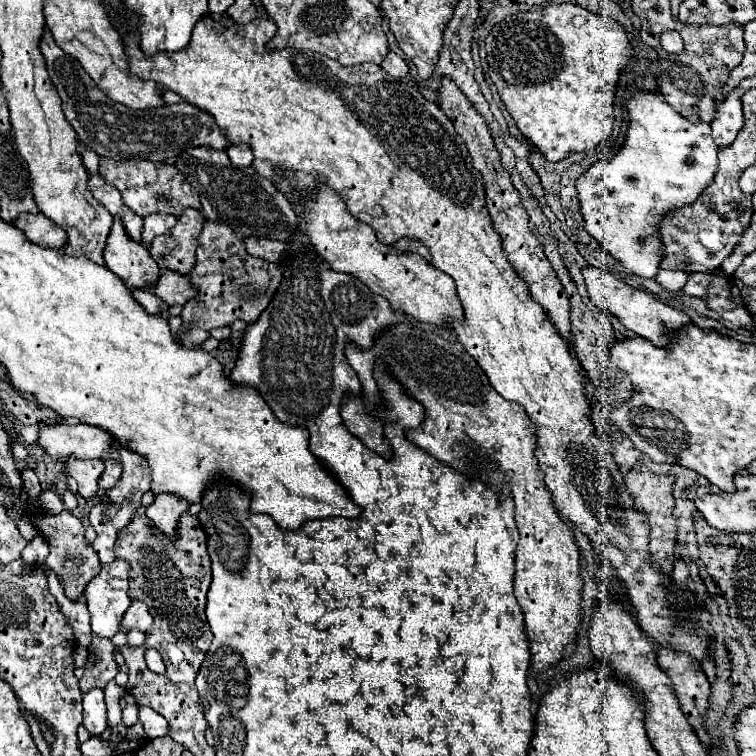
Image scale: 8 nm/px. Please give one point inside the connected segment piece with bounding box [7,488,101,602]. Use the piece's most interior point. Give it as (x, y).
(72, 558)

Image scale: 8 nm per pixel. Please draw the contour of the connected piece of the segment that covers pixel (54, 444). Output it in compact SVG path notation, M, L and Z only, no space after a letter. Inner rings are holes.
M89 424L77 426L45 426L39 430L39 446L61 466L65 466L67 458L101 458L109 454L113 448L107 444L107 432L99 432L99 428Z

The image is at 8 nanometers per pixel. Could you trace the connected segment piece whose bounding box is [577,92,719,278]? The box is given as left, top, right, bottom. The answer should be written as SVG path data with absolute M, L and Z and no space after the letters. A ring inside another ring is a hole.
M635 94L629 100L631 124L627 140L619 154L609 162L595 162L577 180L577 192L581 200L581 214L585 218L585 230L605 246L615 260L627 266L641 278L655 278L663 260L663 242L659 238L659 224L667 212L675 212L701 196L701 192L713 182L717 174L719 146L711 140L709 124L695 124L683 120L659 94Z

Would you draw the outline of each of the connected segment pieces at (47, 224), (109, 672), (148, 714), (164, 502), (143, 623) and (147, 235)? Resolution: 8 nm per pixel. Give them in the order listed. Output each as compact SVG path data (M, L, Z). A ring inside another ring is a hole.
M19 216L15 220L15 226L37 246L45 248L65 248L67 246L67 234L59 226L55 226L47 216Z
M93 634L89 644L89 658L85 662L85 674L79 678L81 692L89 692L93 688L105 688L109 680L117 676L119 668L115 662L115 644L109 638L101 638Z
M139 706L139 722L143 724L147 738L159 738L159 736L169 734L167 720L161 714L157 714L155 710L147 708L147 706Z
M155 496L153 504L147 508L147 518L155 528L159 528L169 540L177 540L177 526L181 514L189 508L187 502L177 496Z
M135 600L135 602L129 606L129 610L125 612L125 616L123 616L123 626L129 628L129 630L137 628L137 630L141 630L141 632L147 632L151 624L153 624L153 616L149 614L147 604L143 604L141 600Z
M149 214L143 226L143 244L149 246L151 240L159 234L167 234L175 226L175 216L171 214Z

